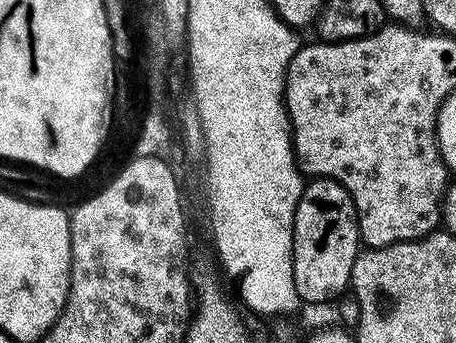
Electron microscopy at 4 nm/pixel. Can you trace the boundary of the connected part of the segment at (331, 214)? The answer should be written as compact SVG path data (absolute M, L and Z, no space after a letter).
M317 179L312 182L307 195L301 204L297 220L297 271L299 275L299 291L303 295L306 306L325 309L336 306L342 296L353 288L355 275L355 259L359 259L359 251L363 248L359 219L355 215L355 207L339 187L339 183Z

